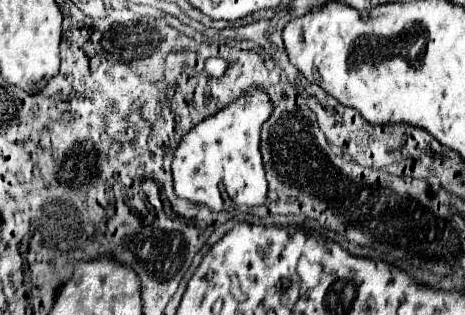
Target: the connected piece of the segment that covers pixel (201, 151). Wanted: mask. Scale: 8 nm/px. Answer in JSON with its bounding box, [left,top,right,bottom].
[171,89,269,213]

